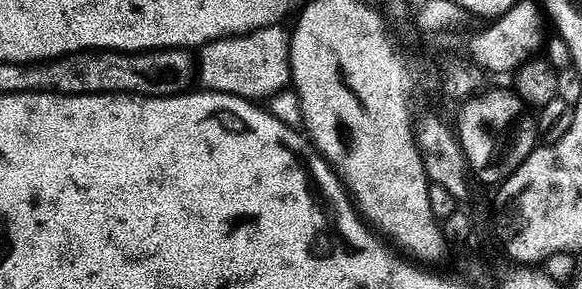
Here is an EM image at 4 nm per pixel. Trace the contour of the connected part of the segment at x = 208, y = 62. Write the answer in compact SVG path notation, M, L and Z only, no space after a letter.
M274 23L246 34L218 38L199 47L196 78L205 91L262 100L284 90L290 83L290 35L285 25Z

